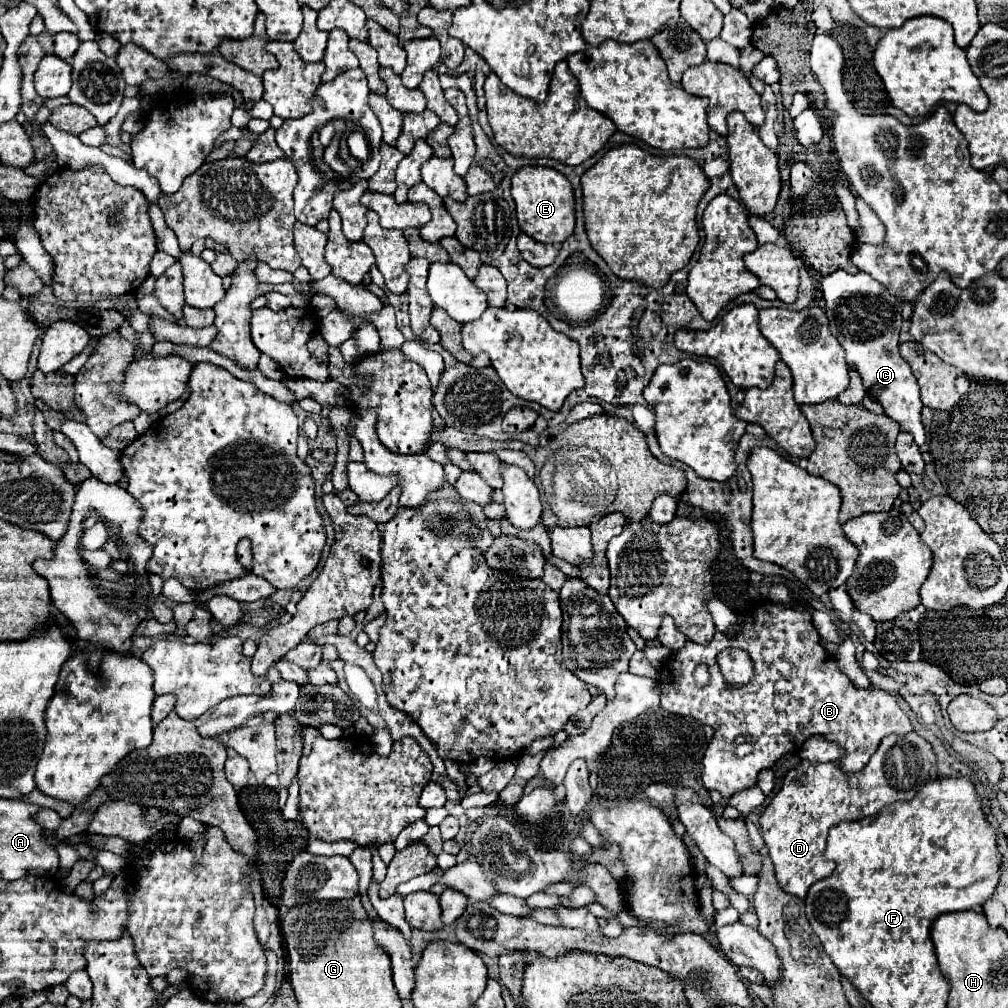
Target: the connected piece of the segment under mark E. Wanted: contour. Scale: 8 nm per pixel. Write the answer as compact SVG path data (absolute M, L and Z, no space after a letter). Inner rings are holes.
M522 167L512 177L512 197L522 233L542 243L562 243L574 231L574 193L572 183L548 167Z

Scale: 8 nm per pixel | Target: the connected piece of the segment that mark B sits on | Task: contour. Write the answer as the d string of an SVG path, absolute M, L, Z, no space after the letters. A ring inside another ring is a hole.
M780 603L760 605L760 607L756 607L756 609L748 611L748 613L744 613L744 625L742 625L742 629L740 629L740 633L738 633L736 637L728 637L728 635L716 631L716 635L714 635L714 639L712 639L710 645L698 645L698 643L688 641L686 647L680 649L678 653L674 653L674 655L668 659L668 663L662 667L660 691L662 691L662 709L666 709L666 711L670 711L670 713L674 713L674 715L692 717L692 719L696 719L696 721L700 721L700 723L704 723L704 725L710 725L710 727L718 727L718 729L714 729L714 737L712 737L712 741L710 741L710 745L708 745L708 749L706 749L706 759L702 761L702 763L704 763L702 779L704 779L704 787L706 787L706 789L716 789L716 791L722 793L722 797L732 797L732 795L738 793L740 789L754 787L754 785L756 785L756 777L758 777L758 773L760 773L762 769L770 769L770 767L775 765L786 753L798 751L804 741L806 741L808 737L812 737L812 735L824 735L828 741L838 743L838 745L846 751L844 761L840 761L838 765L842 767L844 773L856 773L856 771L860 771L860 769L868 763L868 759L876 753L880 741L882 741L886 735L892 735L892 733L896 733L896 735L906 735L906 733L912 731L912 723L910 723L908 715L900 709L898 701L896 701L888 691L884 691L884 689L880 689L880 687L876 687L876 685L870 685L868 689L858 689L858 687L848 679L848 675L844 675L844 673L840 671L836 659L834 659L832 655L828 655L826 649L820 645L820 635L818 635L818 631L814 629L812 617L808 615L806 609L802 609L802 607L786 607L786 605L780 605ZM718 645L740 645L740 647L750 655L750 659L752 659L752 663L754 663L754 677L748 681L748 685L730 687L730 685L726 683L726 679L722 677L720 669L718 669L718 661L716 661L716 657L718 657ZM700 663L706 663L708 669L714 669L714 673L710 675L708 685L704 685L704 687L698 687L696 681L694 681L694 669L696 669Z

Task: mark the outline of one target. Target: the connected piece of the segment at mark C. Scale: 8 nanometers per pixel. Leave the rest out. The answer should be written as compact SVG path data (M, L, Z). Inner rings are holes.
M834 271L820 285L826 301L826 315L830 319L830 331L846 349L846 363L860 373L866 393L884 407L886 415L894 419L902 431L912 433L914 441L922 445L924 427L920 419L920 387L910 371L910 365L898 351L902 303L892 297L882 283L878 283L864 271L858 271L856 275Z

